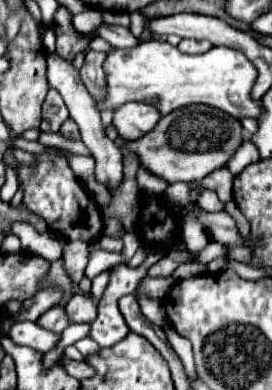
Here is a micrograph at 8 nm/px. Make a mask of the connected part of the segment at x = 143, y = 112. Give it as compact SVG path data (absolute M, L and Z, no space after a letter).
M128 103L118 107L118 111L114 113L112 125L116 127L122 139L134 141L140 135L146 135L158 123L158 119L160 115L158 111L154 111L154 107L146 103Z

